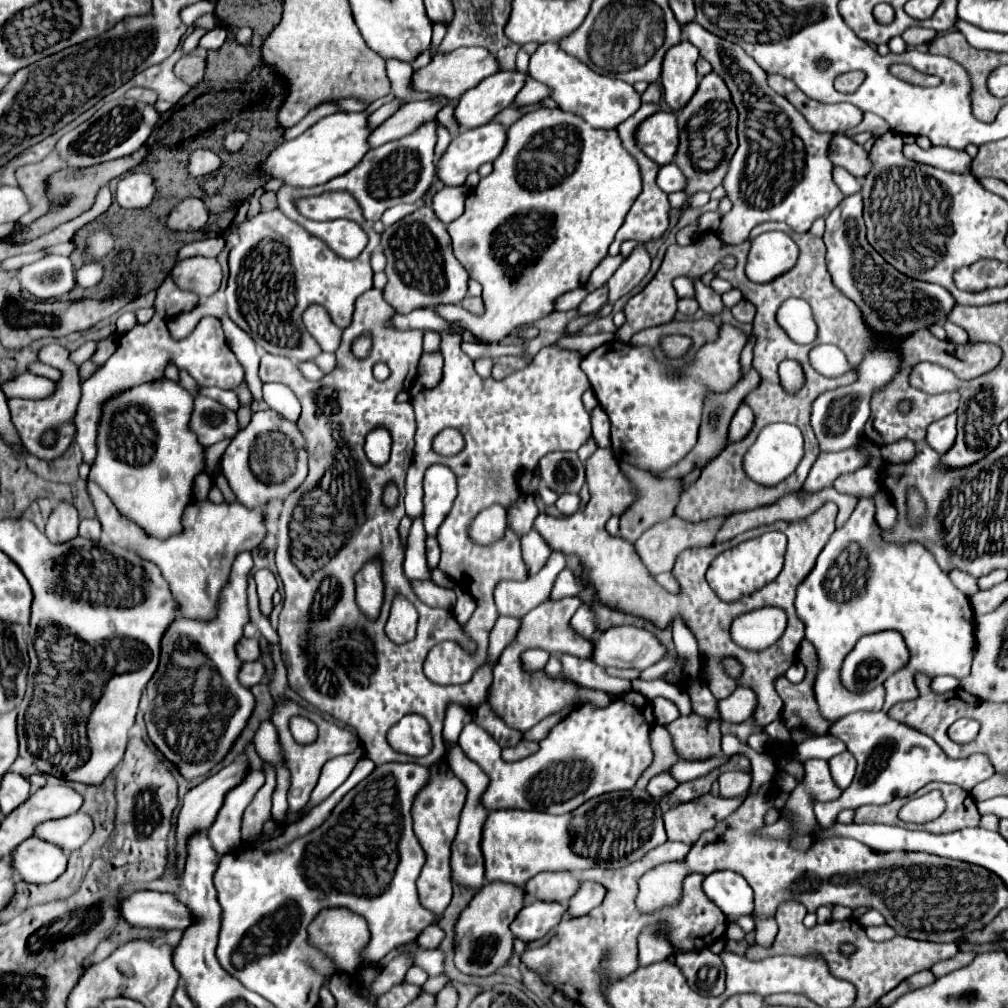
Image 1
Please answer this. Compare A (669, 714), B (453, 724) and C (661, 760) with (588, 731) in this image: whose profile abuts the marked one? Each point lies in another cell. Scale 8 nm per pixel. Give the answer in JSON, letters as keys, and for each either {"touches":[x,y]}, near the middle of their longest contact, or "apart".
{"A":{"touches":[652,710]},"B":{"touches":[462,728]},"C":{"touches":[652,755]}}

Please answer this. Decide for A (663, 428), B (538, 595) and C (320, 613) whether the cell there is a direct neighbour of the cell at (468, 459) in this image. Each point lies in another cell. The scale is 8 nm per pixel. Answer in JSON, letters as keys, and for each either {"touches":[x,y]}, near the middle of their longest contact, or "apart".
{"A":{"touches":[584,372]},"B":{"touches":[495,587]},"C":{"touches":[460,645]}}

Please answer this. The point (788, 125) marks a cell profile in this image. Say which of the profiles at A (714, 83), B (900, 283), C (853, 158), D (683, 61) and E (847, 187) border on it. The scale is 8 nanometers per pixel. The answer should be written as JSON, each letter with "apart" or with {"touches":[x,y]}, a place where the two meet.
{"A":{"touches":[736,122]},"B":{"touches":[835,207]},"C":{"touches":[828,151]},"D":{"touches":[692,44]},"E":{"touches":[835,183]}}

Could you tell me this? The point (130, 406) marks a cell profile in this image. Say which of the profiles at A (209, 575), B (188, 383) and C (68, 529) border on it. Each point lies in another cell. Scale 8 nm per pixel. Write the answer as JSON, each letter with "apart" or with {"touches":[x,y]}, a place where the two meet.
{"A":{"touches":[134,520]},"B":{"touches":[186,389]},"C":"apart"}

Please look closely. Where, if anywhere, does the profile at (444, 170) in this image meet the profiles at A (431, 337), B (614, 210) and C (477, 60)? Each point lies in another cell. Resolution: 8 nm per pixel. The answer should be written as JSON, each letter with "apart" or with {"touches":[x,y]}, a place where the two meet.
{"A":"apart","B":{"touches":[503,145]},"C":"apart"}

